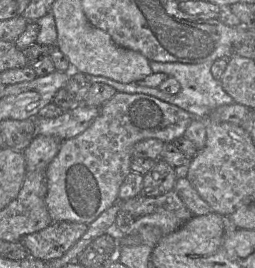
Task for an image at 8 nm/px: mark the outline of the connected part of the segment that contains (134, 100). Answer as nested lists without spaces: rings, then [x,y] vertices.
[[[143,93],[116,94],[100,106],[99,115],[81,134],[61,141],[59,151],[45,169],[47,194],[45,203],[52,221],[70,221],[89,225],[104,210],[118,201],[118,192],[131,172],[133,146],[145,139],[156,138],[170,143],[184,135],[194,117],[184,109]]]

